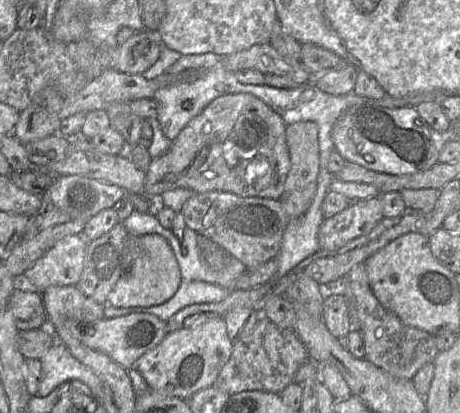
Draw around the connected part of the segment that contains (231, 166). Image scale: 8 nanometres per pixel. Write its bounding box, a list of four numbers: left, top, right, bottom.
[143,94,291,200]

